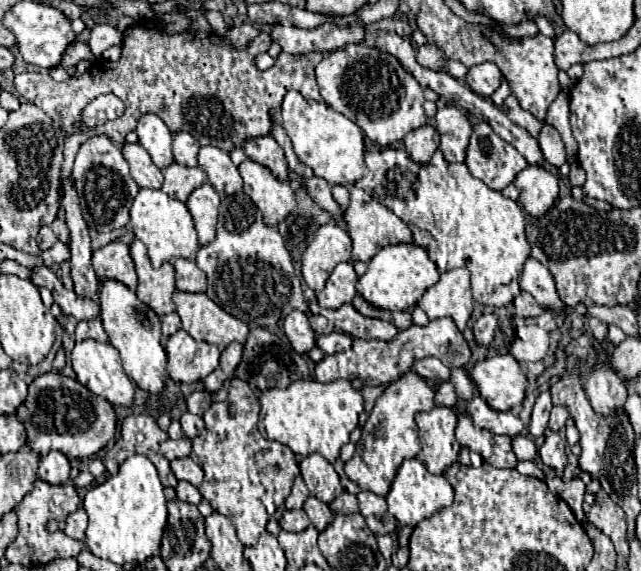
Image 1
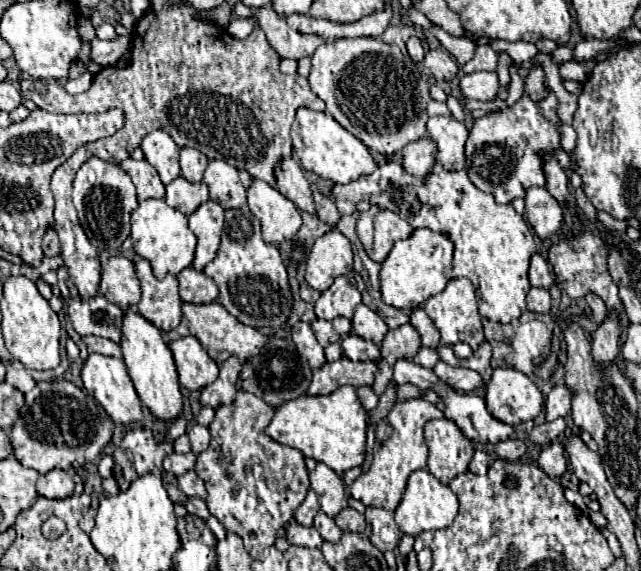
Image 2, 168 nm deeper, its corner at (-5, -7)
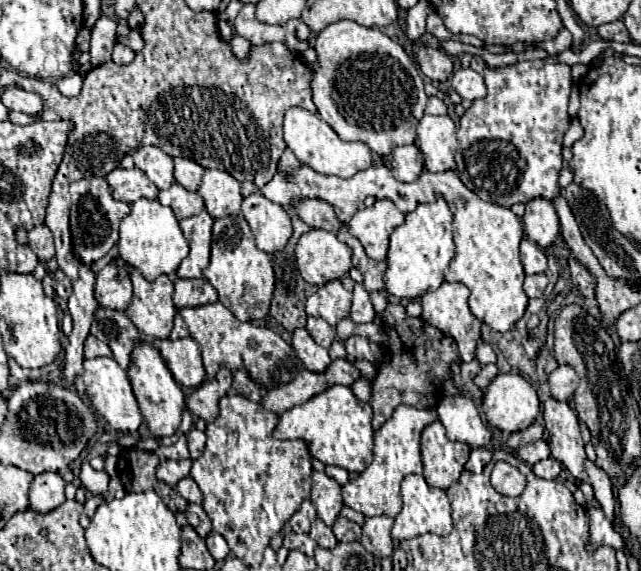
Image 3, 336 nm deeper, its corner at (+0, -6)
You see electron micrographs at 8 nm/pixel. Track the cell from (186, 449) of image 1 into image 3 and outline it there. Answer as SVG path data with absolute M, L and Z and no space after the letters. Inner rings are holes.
M161 460L157 468L157 478L169 486L175 486L191 470L191 460Z

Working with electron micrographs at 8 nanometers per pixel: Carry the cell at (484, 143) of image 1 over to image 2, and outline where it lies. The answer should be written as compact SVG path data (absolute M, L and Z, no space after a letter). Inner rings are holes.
M524 91L524 95L512 107L490 111L478 117L466 141L466 171L470 181L480 191L492 193L496 203L510 203L516 197L524 197L526 189L530 187L546 187L546 177L542 171L542 165L544 165L542 153L554 155L554 151L560 147L560 133L558 133L560 119L558 119L556 107L558 107L558 99L552 91L548 91L548 95L542 101L532 101Z

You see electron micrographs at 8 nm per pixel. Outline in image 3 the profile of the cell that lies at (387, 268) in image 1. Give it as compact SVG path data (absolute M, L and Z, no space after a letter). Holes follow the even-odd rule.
M439 196L433 204L419 204L419 208L405 216L405 222L393 230L389 254L387 254L387 270L385 270L385 290L387 294L401 300L417 300L427 292L433 292L445 280L445 268L449 266L455 244L451 234L451 210L445 200Z

